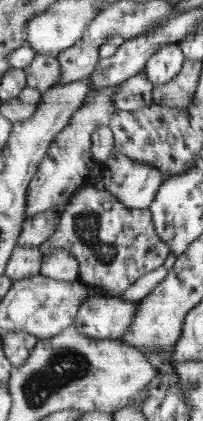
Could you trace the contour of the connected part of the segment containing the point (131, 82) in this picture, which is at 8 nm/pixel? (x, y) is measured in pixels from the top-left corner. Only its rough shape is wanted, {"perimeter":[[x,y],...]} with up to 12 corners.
{"perimeter":[[142,72],[118,86],[116,107],[127,112],[153,104],[153,86]]}

